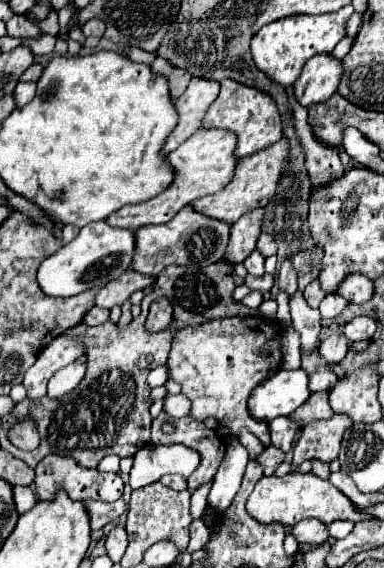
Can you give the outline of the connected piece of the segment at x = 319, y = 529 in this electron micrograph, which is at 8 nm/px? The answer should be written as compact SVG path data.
M310 518L310 520L302 520L292 528L292 534L296 536L296 540L300 544L308 542L308 544L322 544L330 538L328 534L328 524L320 522L318 518Z

